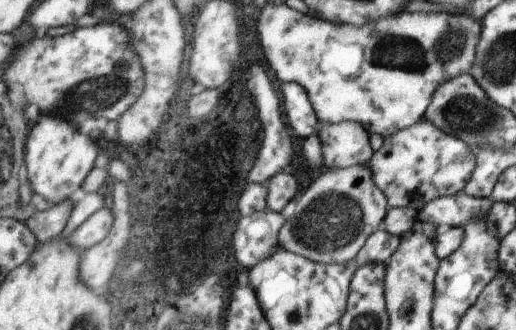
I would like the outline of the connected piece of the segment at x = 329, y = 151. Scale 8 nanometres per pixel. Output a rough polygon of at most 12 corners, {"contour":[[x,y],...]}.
{"contour":[[361,124],[319,126],[327,170],[365,166],[369,136]]}

